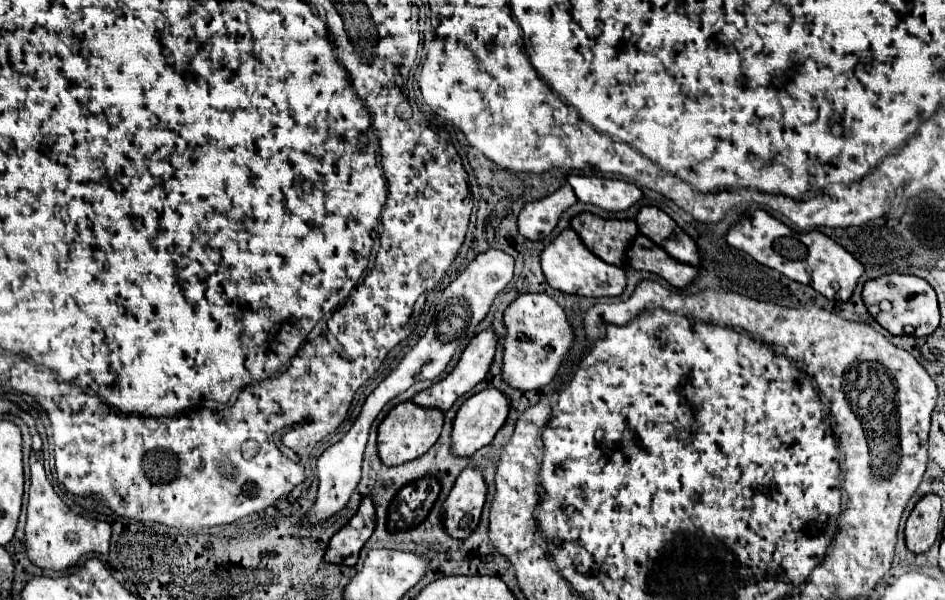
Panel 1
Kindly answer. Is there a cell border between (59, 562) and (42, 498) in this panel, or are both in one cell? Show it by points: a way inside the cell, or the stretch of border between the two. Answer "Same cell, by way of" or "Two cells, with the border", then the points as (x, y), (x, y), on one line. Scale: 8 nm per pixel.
Same cell, by way of (56, 523)

